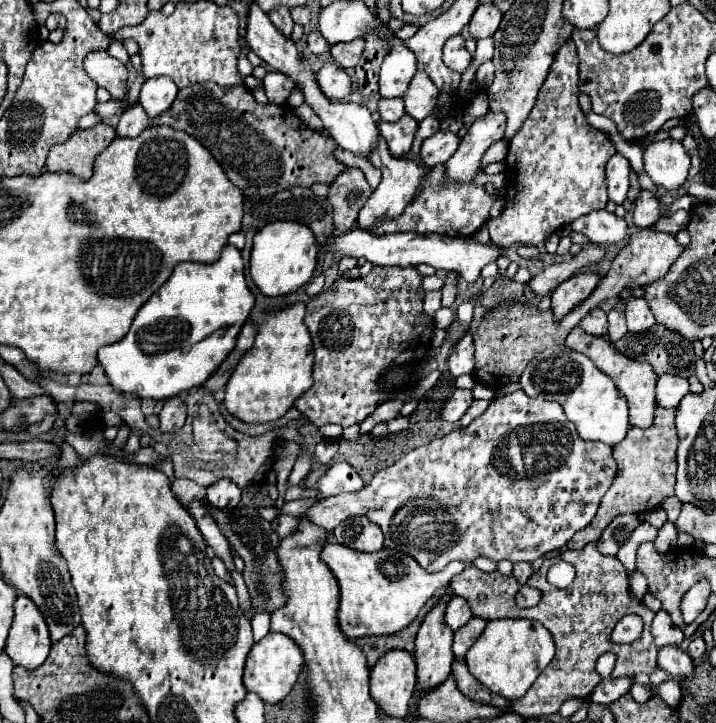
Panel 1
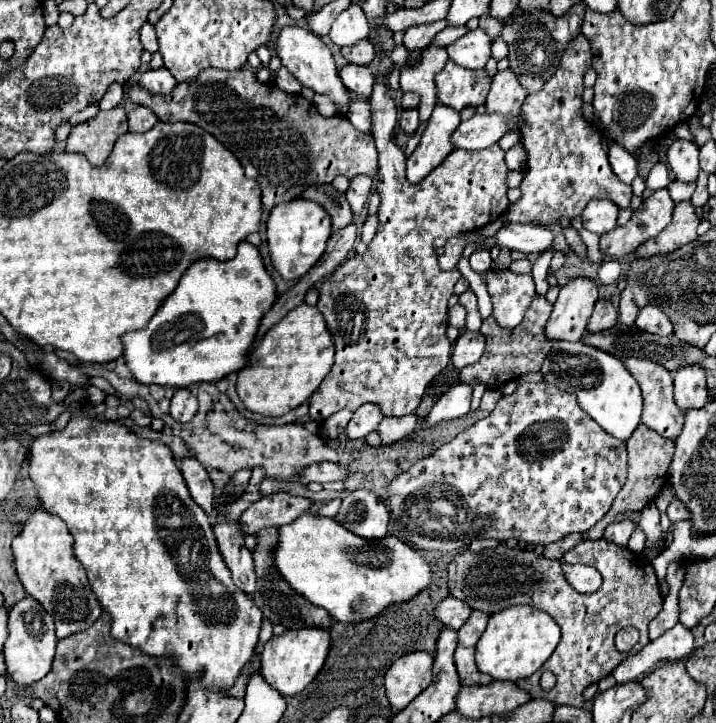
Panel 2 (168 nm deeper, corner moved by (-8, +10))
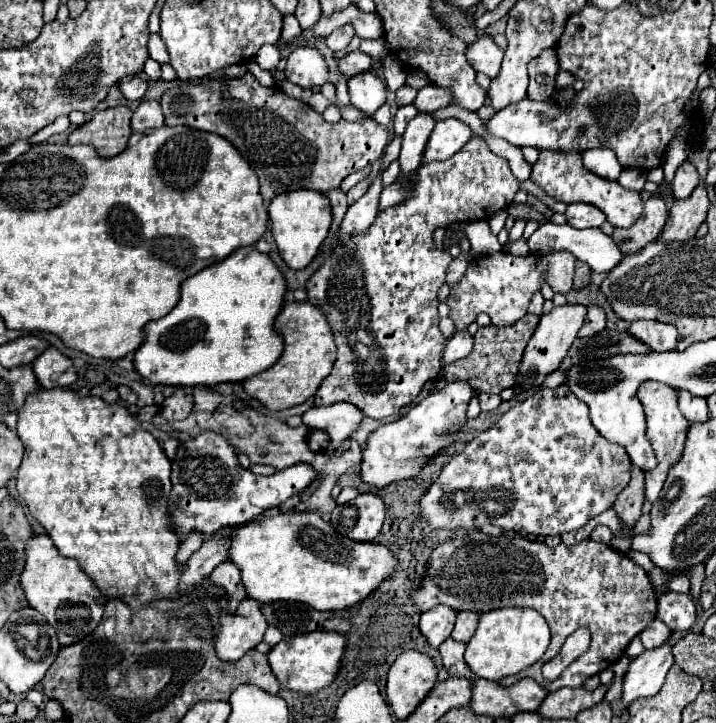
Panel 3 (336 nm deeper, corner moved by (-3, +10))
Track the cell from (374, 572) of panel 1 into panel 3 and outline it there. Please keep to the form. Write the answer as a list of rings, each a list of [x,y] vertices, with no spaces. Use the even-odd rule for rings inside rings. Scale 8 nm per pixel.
[[[282,512],[278,516],[262,516],[262,520],[252,520],[248,524],[236,526],[230,534],[230,540],[228,560],[232,560],[240,568],[246,596],[256,600],[258,604],[290,600],[308,604],[320,612],[344,610],[364,600],[396,568],[396,558],[386,546],[374,542],[354,542],[334,532],[334,528],[316,512]]]

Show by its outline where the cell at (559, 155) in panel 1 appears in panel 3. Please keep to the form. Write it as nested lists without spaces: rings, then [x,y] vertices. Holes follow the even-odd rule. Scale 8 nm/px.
[[[542,150],[538,162],[532,166],[532,182],[542,186],[548,196],[552,196],[554,200],[560,200],[564,204],[586,202],[586,204],[592,204],[592,206],[600,208],[606,214],[606,220],[614,228],[630,228],[634,224],[634,220],[638,220],[638,216],[642,214],[642,208],[644,208],[640,192],[626,190],[618,182],[604,180],[604,178],[594,176],[592,172],[584,170],[580,152],[564,154],[564,152]]]

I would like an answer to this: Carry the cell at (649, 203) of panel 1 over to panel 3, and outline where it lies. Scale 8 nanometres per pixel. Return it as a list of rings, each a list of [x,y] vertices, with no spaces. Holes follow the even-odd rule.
[[[652,196],[650,200],[646,200],[644,212],[636,220],[636,224],[626,230],[616,228],[612,238],[624,254],[634,254],[640,248],[644,248],[646,244],[658,240],[666,220],[668,220],[668,210],[666,210],[664,200],[660,196]]]

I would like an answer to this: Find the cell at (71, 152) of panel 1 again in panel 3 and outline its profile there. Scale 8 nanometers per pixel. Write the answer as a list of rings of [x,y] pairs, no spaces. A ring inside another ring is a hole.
[[[114,106],[92,114],[92,120],[76,128],[68,144],[92,144],[100,156],[114,156],[126,150],[128,138],[132,136],[130,128],[132,110],[126,106]]]

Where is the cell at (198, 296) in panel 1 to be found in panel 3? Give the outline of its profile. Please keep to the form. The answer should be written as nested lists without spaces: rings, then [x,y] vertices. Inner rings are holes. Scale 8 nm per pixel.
[[[248,246],[248,248],[238,248],[234,254],[230,254],[226,260],[218,262],[218,264],[212,264],[204,270],[200,270],[198,274],[186,278],[182,282],[182,292],[180,292],[180,302],[160,320],[154,320],[150,322],[144,330],[146,330],[146,340],[144,344],[136,350],[136,356],[134,356],[134,366],[138,370],[138,374],[144,378],[144,380],[150,380],[152,384],[162,384],[162,386],[216,386],[216,384],[222,384],[222,382],[244,382],[246,378],[254,376],[254,374],[260,374],[264,370],[268,370],[282,354],[284,350],[284,340],[280,336],[280,332],[276,332],[274,328],[274,320],[284,304],[284,294],[286,294],[286,278],[282,276],[282,272],[278,270],[278,266],[270,260],[268,254],[262,254],[258,252],[254,246]]]

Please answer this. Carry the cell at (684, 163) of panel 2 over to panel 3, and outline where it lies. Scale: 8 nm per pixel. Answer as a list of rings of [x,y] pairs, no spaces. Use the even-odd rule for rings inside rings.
[[[688,160],[678,168],[678,172],[676,172],[676,178],[674,178],[674,198],[678,200],[684,200],[684,198],[688,198],[692,192],[694,192],[694,188],[698,186],[698,180],[700,176],[698,176],[698,170],[694,168],[694,164],[690,164]]]

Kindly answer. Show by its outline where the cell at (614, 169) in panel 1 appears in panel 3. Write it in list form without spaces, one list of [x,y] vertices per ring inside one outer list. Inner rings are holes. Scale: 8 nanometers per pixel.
[[[610,148],[586,150],[582,152],[582,160],[588,172],[594,172],[596,176],[602,176],[606,180],[616,180],[618,174],[622,172],[620,162],[616,160],[616,154]]]

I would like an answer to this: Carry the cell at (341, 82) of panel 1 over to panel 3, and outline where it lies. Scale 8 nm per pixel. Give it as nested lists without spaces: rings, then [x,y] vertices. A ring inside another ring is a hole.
[[[370,70],[350,78],[348,88],[350,88],[352,106],[364,112],[366,116],[374,116],[374,112],[386,102],[386,86]]]

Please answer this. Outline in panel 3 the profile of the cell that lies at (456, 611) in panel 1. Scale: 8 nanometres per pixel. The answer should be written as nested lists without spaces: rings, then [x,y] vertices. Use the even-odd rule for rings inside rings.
[[[436,606],[420,616],[420,632],[428,640],[432,648],[438,648],[452,632],[456,620],[456,612],[446,606]]]

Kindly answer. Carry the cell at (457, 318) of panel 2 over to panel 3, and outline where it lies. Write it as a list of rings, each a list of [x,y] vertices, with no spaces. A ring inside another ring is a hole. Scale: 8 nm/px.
[[[494,252],[490,256],[476,256],[470,260],[464,276],[458,284],[450,286],[446,304],[450,308],[450,318],[456,330],[466,330],[480,312],[492,318],[494,326],[510,326],[528,312],[528,304],[534,292],[542,290],[542,278],[550,284],[554,292],[568,294],[572,290],[576,258],[570,252],[550,252],[544,256],[528,254],[524,258],[512,256],[510,252]]]

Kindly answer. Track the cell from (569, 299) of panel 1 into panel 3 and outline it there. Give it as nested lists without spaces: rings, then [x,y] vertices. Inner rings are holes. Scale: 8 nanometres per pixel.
[[[578,304],[558,306],[550,314],[544,314],[540,318],[540,324],[538,324],[536,332],[532,334],[526,350],[524,350],[524,356],[522,356],[522,362],[520,362],[520,370],[518,370],[518,376],[516,376],[514,384],[518,388],[526,390],[526,392],[534,392],[536,388],[540,388],[544,378],[548,374],[552,374],[554,370],[558,370],[558,366],[564,360],[568,348],[572,346],[574,338],[578,336],[578,330],[582,328],[584,320],[586,320],[586,308],[578,306]]]

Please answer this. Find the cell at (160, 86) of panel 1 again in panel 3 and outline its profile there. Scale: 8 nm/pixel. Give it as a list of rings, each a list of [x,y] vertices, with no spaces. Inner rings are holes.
[[[124,76],[118,82],[118,88],[126,100],[140,100],[148,88],[148,84],[140,76]]]

